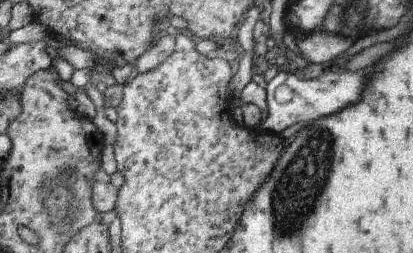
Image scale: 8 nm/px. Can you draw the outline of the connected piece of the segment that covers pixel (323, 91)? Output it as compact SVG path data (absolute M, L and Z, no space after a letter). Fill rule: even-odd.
M365 70L361 72L326 72L325 74L319 74L317 78L297 78L293 74L287 72L280 72L275 74L267 84L263 84L263 88L266 93L265 104L267 105L267 116L265 116L264 123L259 126L268 134L279 136L279 118L281 118L281 130L286 127L292 126L297 122L307 122L309 120L315 120L315 118L321 118L321 116L327 116L335 110L341 110L343 106L351 104L351 102L357 102L359 98L359 92L361 92L361 86L365 82ZM283 84L285 88L291 90L291 96L289 100L285 100L281 104L281 114L279 114L279 102L275 98L275 90L277 86Z

